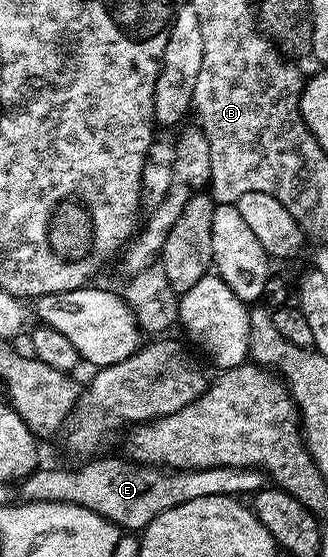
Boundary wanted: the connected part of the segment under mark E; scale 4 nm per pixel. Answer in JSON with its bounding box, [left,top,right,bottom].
[16,456,264,531]

